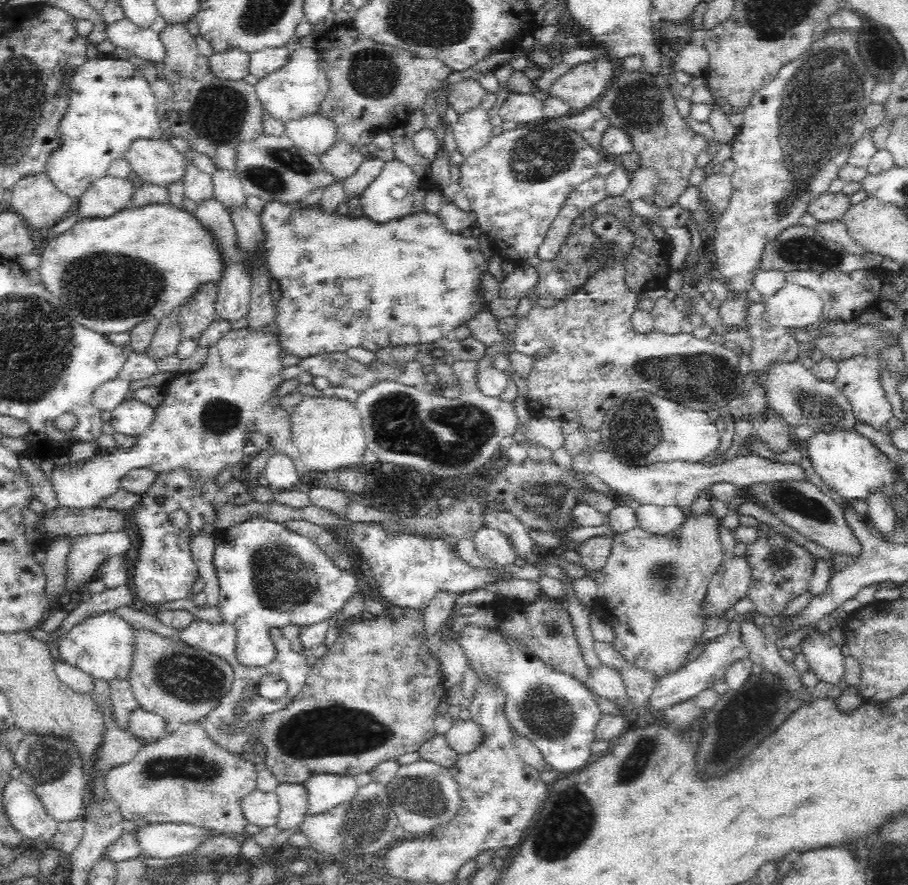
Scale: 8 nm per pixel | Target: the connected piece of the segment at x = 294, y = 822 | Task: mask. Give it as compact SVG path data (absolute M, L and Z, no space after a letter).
M280 783L275 792L280 802L278 829L284 831L300 826L308 816L308 790L305 784Z

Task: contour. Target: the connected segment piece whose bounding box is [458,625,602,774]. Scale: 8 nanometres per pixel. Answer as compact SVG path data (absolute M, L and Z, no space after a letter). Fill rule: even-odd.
M468 625L465 629L462 628L460 636L458 641L467 654L470 667L476 671L478 668L483 668L483 672L491 678L497 678L504 689L507 696L505 715L511 728L518 734L527 736L532 744L540 749L546 764L550 764L553 770L556 770L558 774L561 772L571 774L580 771L602 755L593 754L590 749L590 744L595 741L596 722L598 722L602 712L596 705L596 701L592 699L592 691L585 684L582 685L578 681L552 670L536 659L528 662L528 659L524 659L524 655L518 649L514 649L510 653L508 645L502 641L499 633Z

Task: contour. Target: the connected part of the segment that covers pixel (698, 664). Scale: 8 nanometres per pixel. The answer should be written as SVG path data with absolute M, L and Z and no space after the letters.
M726 633L712 638L699 648L682 667L657 680L654 692L650 697L651 705L655 710L659 710L683 703L690 698L694 699L702 690L713 688L716 683L722 681L731 664L748 659L749 654L750 649L740 634Z

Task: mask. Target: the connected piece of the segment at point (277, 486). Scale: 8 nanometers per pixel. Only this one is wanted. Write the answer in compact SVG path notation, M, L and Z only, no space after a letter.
M274 452L267 460L261 481L273 492L284 493L298 484L294 463Z

